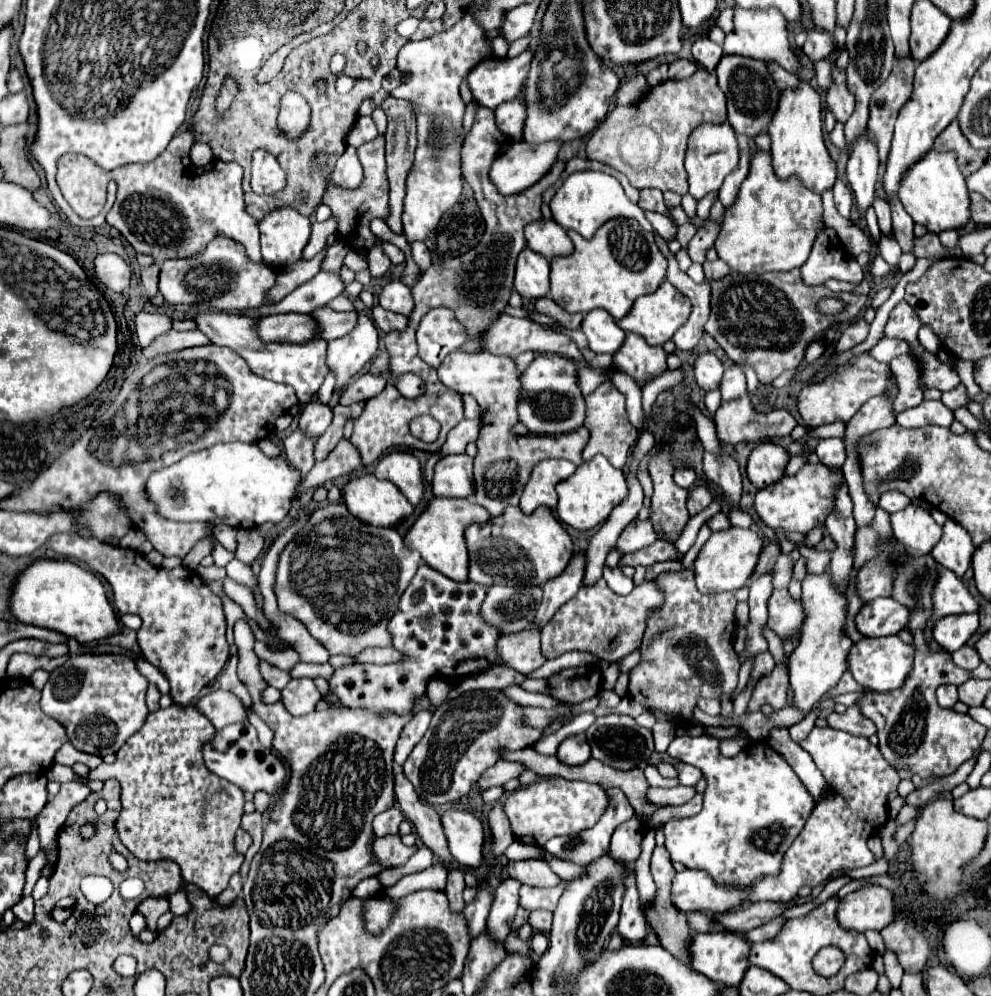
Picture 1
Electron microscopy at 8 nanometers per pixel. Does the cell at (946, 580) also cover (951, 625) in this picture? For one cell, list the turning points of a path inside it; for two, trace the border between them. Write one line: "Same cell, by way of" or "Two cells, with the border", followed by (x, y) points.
Two cells, with the border (942, 649), (942, 646), (932, 637), (933, 626), (938, 621), (941, 621), (941, 618), (948, 615), (978, 613)

